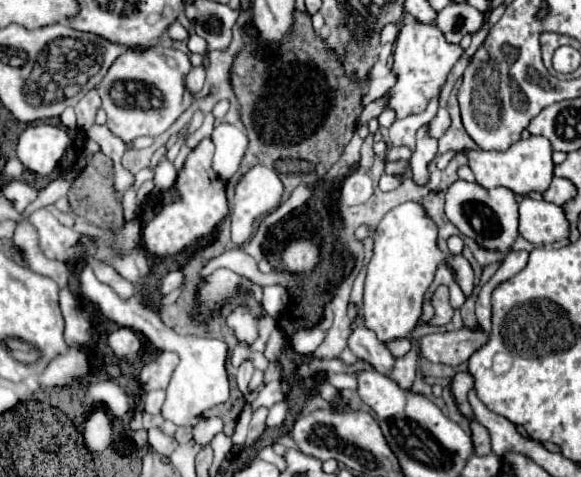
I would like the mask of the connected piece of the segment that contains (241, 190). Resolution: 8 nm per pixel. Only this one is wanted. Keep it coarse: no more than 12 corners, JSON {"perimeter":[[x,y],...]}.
{"perimeter":[[274,169],[242,175],[232,205],[232,241],[252,237],[258,217],[280,205]]}

